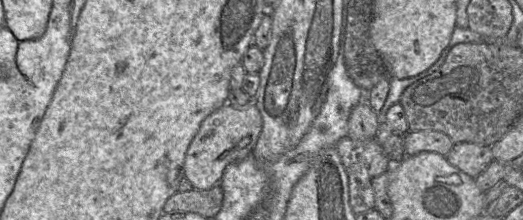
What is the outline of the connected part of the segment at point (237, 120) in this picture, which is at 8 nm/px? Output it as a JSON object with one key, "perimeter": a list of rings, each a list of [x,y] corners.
{"perimeter":[[[225,104],[208,115],[191,141],[184,162],[184,176],[196,190],[208,190],[219,184],[228,165],[252,155],[263,127],[261,114],[255,104],[234,108]]]}

